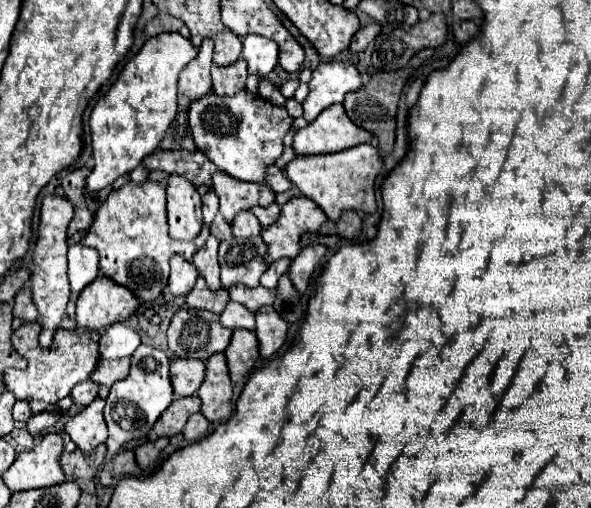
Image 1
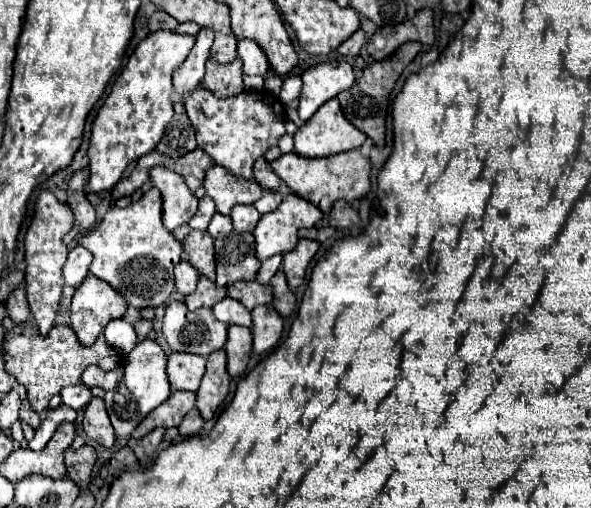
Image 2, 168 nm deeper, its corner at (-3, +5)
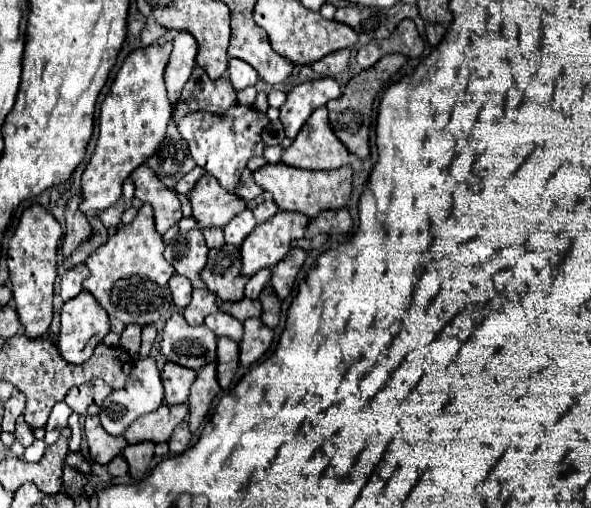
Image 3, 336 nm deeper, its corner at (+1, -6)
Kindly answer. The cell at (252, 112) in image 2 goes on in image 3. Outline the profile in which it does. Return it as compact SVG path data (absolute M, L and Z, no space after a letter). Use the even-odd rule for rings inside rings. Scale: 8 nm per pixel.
M235 105L225 113L209 113L209 111L193 111L177 121L177 129L183 139L189 143L189 153L193 161L203 167L207 173L215 175L217 181L227 189L233 191L241 179L243 169L251 157L263 155L265 141L263 131L269 125L265 113L257 111L255 107Z

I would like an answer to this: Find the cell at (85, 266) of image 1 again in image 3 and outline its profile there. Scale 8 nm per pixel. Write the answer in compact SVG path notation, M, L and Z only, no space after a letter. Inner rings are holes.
M79 263L71 269L67 269L61 277L61 297L63 301L69 301L73 299L75 295L79 295L83 291L83 279L89 275L89 269L85 263Z

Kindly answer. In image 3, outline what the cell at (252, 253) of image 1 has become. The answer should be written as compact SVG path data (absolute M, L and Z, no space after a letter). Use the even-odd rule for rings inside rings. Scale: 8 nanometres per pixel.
M223 245L209 251L209 261L201 271L201 279L207 289L221 299L243 299L243 289L249 277L241 273L241 267L241 251L237 247Z

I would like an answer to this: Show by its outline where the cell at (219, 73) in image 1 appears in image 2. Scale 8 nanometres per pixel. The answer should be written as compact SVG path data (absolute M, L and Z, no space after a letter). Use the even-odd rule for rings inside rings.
M213 58L207 60L207 72L201 84L205 90L213 92L217 98L231 98L243 92L243 70L237 58L231 64L217 64Z

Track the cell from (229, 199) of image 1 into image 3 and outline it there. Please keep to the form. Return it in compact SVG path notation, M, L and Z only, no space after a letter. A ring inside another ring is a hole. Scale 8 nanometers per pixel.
M209 173L199 179L189 199L193 205L193 219L199 227L225 227L233 217L247 209L239 195L225 191Z

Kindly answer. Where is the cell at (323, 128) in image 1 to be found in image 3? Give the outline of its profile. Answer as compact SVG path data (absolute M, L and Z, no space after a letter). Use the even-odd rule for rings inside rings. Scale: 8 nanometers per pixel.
M319 107L319 111L307 119L307 127L299 131L291 147L283 151L281 161L299 169L339 169L349 163L349 155L347 147L335 139L327 109Z

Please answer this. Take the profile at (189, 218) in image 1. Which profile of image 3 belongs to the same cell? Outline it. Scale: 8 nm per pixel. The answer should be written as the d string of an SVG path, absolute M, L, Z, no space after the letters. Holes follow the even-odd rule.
M147 165L137 167L131 173L131 179L135 181L135 197L143 203L153 205L155 227L157 233L163 235L169 227L173 227L183 217L179 197L169 187L163 187L163 183Z

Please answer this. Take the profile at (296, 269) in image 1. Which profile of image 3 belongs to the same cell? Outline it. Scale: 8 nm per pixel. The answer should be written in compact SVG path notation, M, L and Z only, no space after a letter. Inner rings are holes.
M295 247L295 249L291 249L287 253L287 257L283 261L279 261L271 269L271 273L273 273L271 285L273 285L273 289L275 289L275 293L277 293L279 299L289 297L289 293L291 293L291 289L295 285L297 273L299 273L301 265L305 263L305 257L307 257L307 251L301 249L301 247Z

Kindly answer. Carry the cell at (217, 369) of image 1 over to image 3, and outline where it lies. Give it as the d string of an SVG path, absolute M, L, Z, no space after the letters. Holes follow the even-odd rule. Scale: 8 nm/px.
M207 363L203 369L197 371L197 379L191 387L191 395L189 395L189 425L191 431L195 433L201 423L205 421L213 399L219 395L221 387L217 381L217 365L215 363Z

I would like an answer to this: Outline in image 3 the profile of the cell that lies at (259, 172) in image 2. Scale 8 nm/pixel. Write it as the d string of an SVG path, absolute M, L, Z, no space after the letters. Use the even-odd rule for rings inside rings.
M249 169L243 171L241 181L239 181L239 187L235 189L235 193L241 195L245 201L251 201L251 199L255 199L257 195L263 193L263 189L261 189L261 187L255 183L255 179L253 179L253 171L249 171Z

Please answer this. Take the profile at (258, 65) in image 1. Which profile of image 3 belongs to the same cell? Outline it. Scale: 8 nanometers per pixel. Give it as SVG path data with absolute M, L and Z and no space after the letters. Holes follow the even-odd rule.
M241 59L229 61L229 79L237 91L255 85L259 81L259 75L255 75L255 69L249 63L243 63Z

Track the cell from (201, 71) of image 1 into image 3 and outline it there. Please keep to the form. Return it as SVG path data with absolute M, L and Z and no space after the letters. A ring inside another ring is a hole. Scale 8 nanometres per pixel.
M181 31L175 37L175 47L173 47L169 65L165 69L165 85L167 85L167 97L171 105L179 101L181 91L195 69L197 51L199 51L199 45L191 33Z

